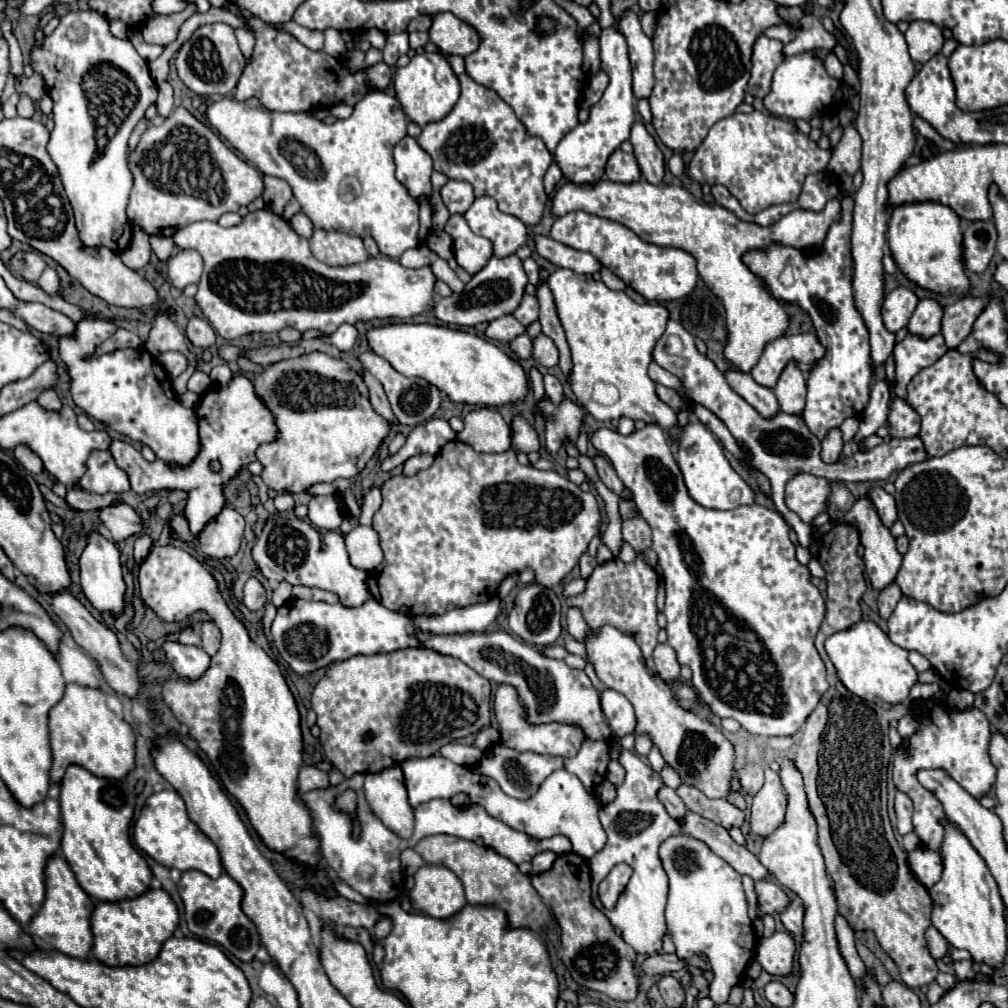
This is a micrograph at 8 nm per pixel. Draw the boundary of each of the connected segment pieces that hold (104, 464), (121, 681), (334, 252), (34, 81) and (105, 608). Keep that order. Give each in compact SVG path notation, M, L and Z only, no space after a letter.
M93 450L87 460L87 474L81 478L79 486L97 494L121 494L129 490L129 478L127 472L115 464L109 450Z
M57 592L57 596L51 596L51 604L53 604L53 612L65 622L65 626L71 630L75 642L89 654L97 660L107 684L117 692L117 694L125 694L129 698L135 696L135 692L139 690L139 678L137 678L137 668L123 656L121 648L119 648L119 640L117 636L105 628L99 620L95 620L91 616L91 612L69 592Z
M315 230L309 242L317 260L325 264L349 266L349 264L365 262L369 258L369 254L363 248L363 240L359 236Z
M35 72L31 78L19 76L19 78L15 80L15 88L17 88L17 92L29 94L33 100L39 100L39 98L45 94L45 82L41 80L41 76L37 76L37 72Z
M99 532L87 534L87 546L83 554L79 556L79 570L81 570L81 588L87 596L87 600L99 610L99 612L111 612L119 614L123 610L123 596L125 596L125 582L123 582L123 570L119 562L119 550L117 546L101 536Z

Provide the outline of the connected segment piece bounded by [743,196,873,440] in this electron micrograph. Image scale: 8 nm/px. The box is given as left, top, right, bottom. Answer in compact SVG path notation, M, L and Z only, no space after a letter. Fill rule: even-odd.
M841 198L841 218L831 224L827 236L817 250L797 250L783 244L769 244L763 250L749 250L743 256L745 266L759 276L769 288L771 296L783 304L797 306L809 314L813 330L825 354L807 374L807 404L803 418L809 430L821 440L831 428L841 426L847 416L859 416L869 402L871 386L871 350L869 350L869 332L861 320L859 310L853 304L851 288L851 220L853 220L853 198ZM785 264L793 266L795 284L785 288L777 280Z

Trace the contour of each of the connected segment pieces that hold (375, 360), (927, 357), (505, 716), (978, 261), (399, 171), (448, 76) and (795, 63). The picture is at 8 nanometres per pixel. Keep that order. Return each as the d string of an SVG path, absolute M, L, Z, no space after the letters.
M373 352L359 354L359 362L363 364L365 370L369 370L381 382L381 386L383 386L389 402L391 402L391 410L393 410L395 418L399 420L399 424L417 426L417 424L423 424L429 418L433 418L433 414L437 412L437 408L441 404L441 392L439 392L439 388L435 388L433 384L429 384L423 378L401 376L397 370L393 370L393 366L387 360L383 360L381 356L377 356Z
M907 334L901 342L895 344L893 348L893 358L895 358L895 396L897 398L907 398L907 384L911 378L931 366L935 360L939 360L947 352L947 346L943 342L943 336L931 336L931 338L921 338Z
M501 684L495 694L495 714L499 720L501 730L501 742L513 750L519 752L537 752L537 754L549 754L549 756L575 756L585 740L585 734L581 732L581 726L577 724L529 724L527 712L523 704L519 702L517 690L511 684Z
M991 220L971 222L963 232L963 264L967 272L983 272L995 254L997 230Z
M405 136L395 146L395 176L407 188L409 196L413 196L415 200L419 200L421 196L427 196L427 198L431 196L431 192L433 192L433 188L431 188L431 172L433 172L433 166L431 166L429 154L417 144L415 138Z
M429 52L415 54L405 68L397 68L393 76L393 84L395 84L397 100L403 106L403 112L407 114L409 120L419 124L421 128L429 122L443 120L459 98L459 80L441 54L429 54Z
M807 50L797 56L787 56L783 64L777 66L771 82L771 92L763 98L763 104L773 116L785 116L791 120L811 120L821 112L825 114L835 110L835 92L839 90L839 86L841 82L833 80L827 74L821 58L813 50Z

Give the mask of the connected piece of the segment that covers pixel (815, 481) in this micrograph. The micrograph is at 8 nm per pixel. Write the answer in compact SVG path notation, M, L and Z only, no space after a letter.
M797 474L789 480L785 490L785 504L789 510L799 514L799 518L807 524L827 508L827 500L831 494L829 480L817 478L813 474Z

